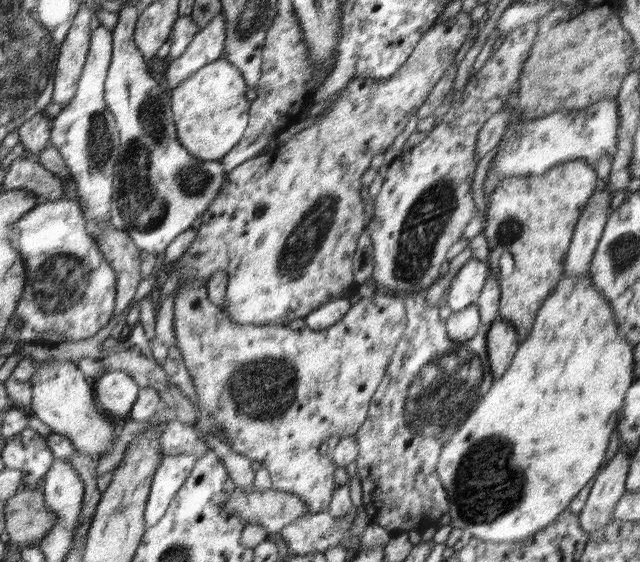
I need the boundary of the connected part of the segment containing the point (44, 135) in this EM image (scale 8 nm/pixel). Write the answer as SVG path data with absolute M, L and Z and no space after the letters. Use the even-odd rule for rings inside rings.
M44 110L36 114L31 120L22 124L22 127L16 132L19 136L19 142L22 142L25 149L31 152L28 158L36 159L39 152L50 142L50 131L52 131L53 119L44 116Z

